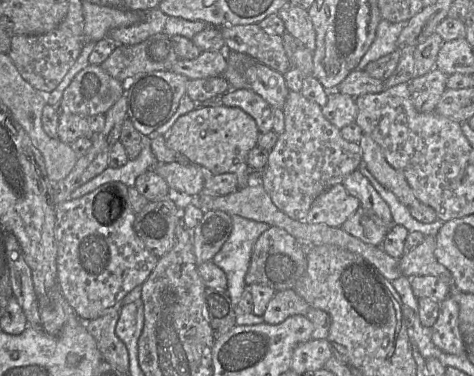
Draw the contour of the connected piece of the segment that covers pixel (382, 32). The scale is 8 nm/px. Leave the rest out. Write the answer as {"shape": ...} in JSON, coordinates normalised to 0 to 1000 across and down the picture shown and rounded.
{"shape":[[[806,51],[793,77],[787,114],[759,160],[751,184],[768,186],[781,165],[838,133],[838,104],[854,69],[857,59],[852,56],[825,61]]]}

